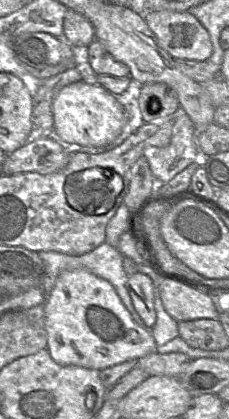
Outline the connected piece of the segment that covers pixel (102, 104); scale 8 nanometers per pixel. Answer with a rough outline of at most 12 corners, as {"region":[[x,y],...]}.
{"region":[[86,78],[52,102],[54,129],[70,143],[110,148],[126,113]]}

